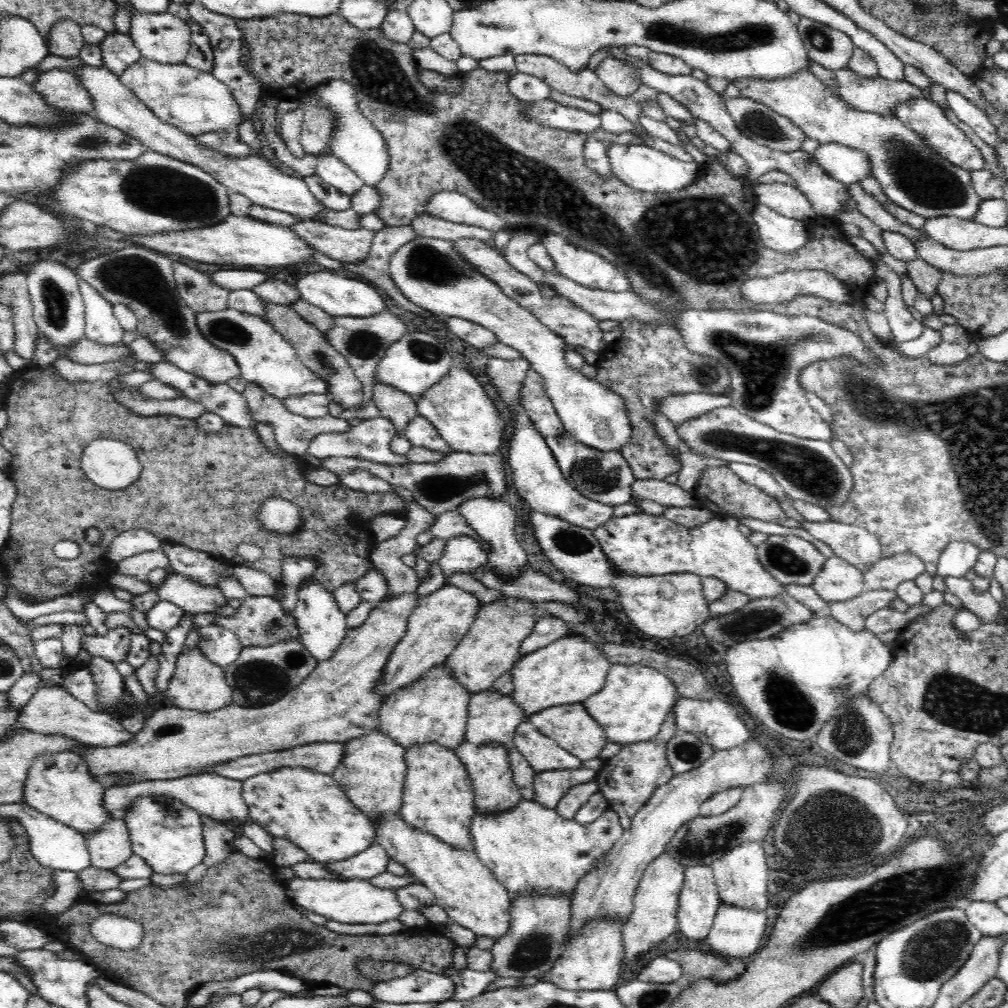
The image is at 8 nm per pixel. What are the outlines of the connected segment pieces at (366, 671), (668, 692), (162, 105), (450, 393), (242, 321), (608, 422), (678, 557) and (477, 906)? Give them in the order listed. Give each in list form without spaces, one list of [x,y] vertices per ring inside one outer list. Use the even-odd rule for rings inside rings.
[[[416,591],[383,599],[373,607],[364,624],[346,631],[332,658],[320,661],[300,686],[276,702],[261,707],[245,707],[233,702],[208,712],[169,705],[147,718],[142,730],[133,734],[131,741],[107,747],[90,745],[80,757],[87,764],[91,777],[110,788],[116,786],[120,774],[131,780],[172,780],[200,774],[242,756],[288,750],[313,742],[345,743],[368,734],[378,728],[379,710],[385,701],[376,693],[376,684],[418,604]]]
[[[613,663],[604,688],[584,700],[586,711],[600,723],[607,742],[623,745],[644,742],[654,738],[664,724],[668,714],[679,700],[676,686],[664,673],[640,664]]]
[[[142,57],[128,66],[119,77],[124,86],[148,105],[160,121],[194,136],[238,129],[245,122],[240,113],[240,104],[236,105],[236,99],[228,86],[212,73],[192,68],[186,63],[167,65]]]
[[[452,367],[448,374],[443,376],[443,380],[428,388],[416,400],[416,405],[418,414],[427,418],[456,452],[495,454],[504,442],[506,422],[502,419],[502,414],[488,398],[476,377],[464,368]]]
[[[226,308],[212,312],[196,313],[198,329],[200,333],[212,345],[220,348],[222,351],[230,353],[240,367],[241,377],[250,385],[258,385],[260,389],[264,389],[268,395],[280,399],[284,402],[289,397],[296,397],[304,394],[325,394],[328,392],[328,385],[324,383],[322,378],[318,378],[316,374],[310,371],[299,360],[296,350],[285,340],[266,320],[254,315],[246,315],[238,310]]]
[[[418,237],[407,242],[398,249],[398,252],[392,254],[390,274],[396,287],[400,288],[402,294],[410,302],[444,318],[457,317],[480,324],[496,335],[499,342],[518,350],[523,358],[532,365],[531,368],[534,368],[544,378],[546,395],[552,401],[552,405],[564,425],[565,432],[571,434],[572,438],[600,451],[621,451],[628,444],[632,434],[632,423],[630,423],[624,400],[600,382],[586,377],[582,371],[573,370],[565,360],[568,350],[567,342],[558,334],[552,333],[552,330],[538,321],[534,314],[520,306],[520,303],[502,293],[500,287],[478,271],[472,263],[468,263],[462,253],[456,253],[454,241]]]
[[[644,511],[635,512],[631,515],[612,515],[606,524],[596,527],[593,535],[598,539],[604,554],[613,564],[613,568],[622,574],[634,576],[656,576],[670,573],[694,573],[699,577],[720,579],[726,583],[728,589],[732,589],[756,598],[774,598],[785,593],[785,585],[778,582],[772,573],[768,572],[758,560],[757,546],[740,531],[740,521],[732,516],[717,516],[696,528],[686,528],[682,524],[676,524],[668,520],[664,515],[651,515]]]
[[[400,814],[384,818],[375,826],[373,843],[382,847],[392,861],[404,866],[419,884],[428,887],[451,922],[469,928],[476,936],[497,941],[509,930],[511,895],[472,850],[459,850],[436,836],[417,830],[404,821]]]

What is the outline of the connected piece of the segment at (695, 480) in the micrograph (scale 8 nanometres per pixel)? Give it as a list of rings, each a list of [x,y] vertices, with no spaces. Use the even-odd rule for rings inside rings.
[[[682,437],[679,438],[677,448],[680,451],[681,462],[683,463],[681,470],[678,472],[677,484],[686,492],[694,492],[695,486],[700,482],[701,474],[706,468],[727,466],[727,463],[720,458],[693,454],[688,447],[688,443]]]

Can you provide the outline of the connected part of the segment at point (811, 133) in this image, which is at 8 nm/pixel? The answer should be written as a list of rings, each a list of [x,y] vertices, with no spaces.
[[[808,69],[799,70],[786,78],[760,79],[746,77],[737,81],[733,80],[731,83],[741,90],[742,97],[751,98],[769,106],[802,129],[807,137],[817,140],[821,145],[835,142],[863,152],[867,156],[869,164],[871,164],[871,176],[878,181],[888,198],[898,206],[924,218],[956,216],[964,220],[973,220],[975,217],[982,200],[972,186],[971,172],[948,162],[942,155],[933,151],[923,137],[914,130],[907,128],[895,116],[881,116],[878,113],[856,109],[840,97],[836,97],[830,87]]]

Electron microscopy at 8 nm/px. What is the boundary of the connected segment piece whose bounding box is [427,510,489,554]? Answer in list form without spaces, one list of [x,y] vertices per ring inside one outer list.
[[[451,510],[439,514],[434,524],[428,529],[428,538],[447,538],[458,535],[468,535],[476,541],[480,541],[482,549],[489,551],[489,544],[477,536],[476,532],[470,528],[468,521],[457,511]]]

